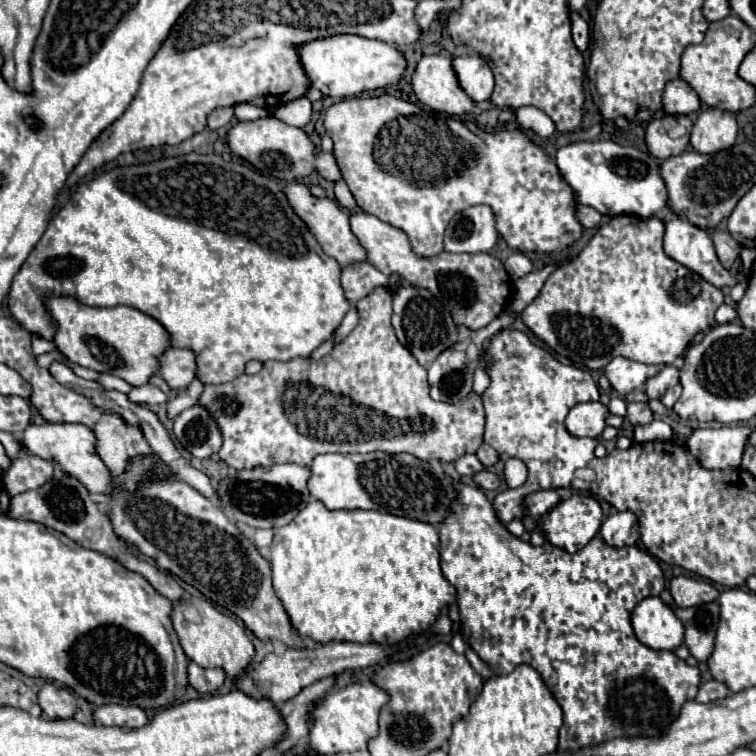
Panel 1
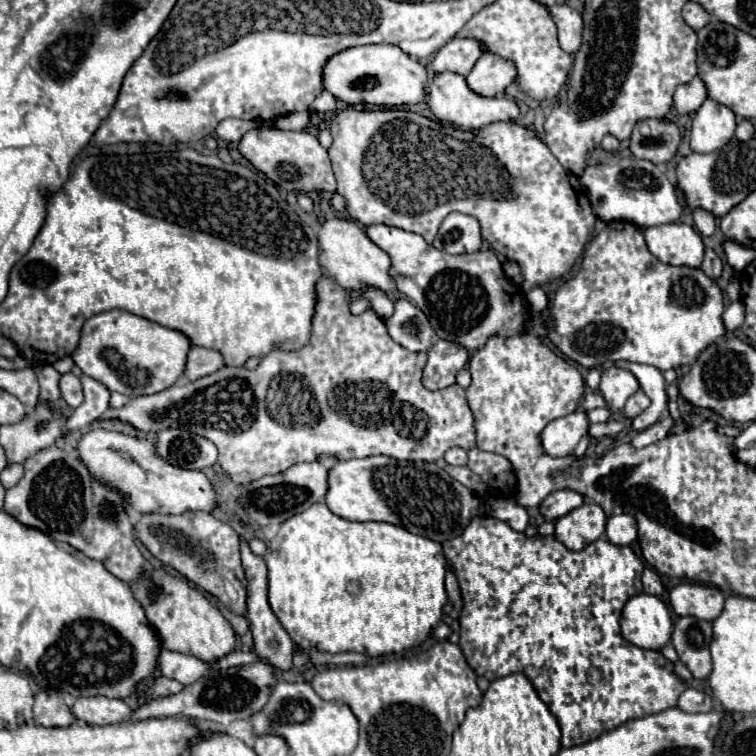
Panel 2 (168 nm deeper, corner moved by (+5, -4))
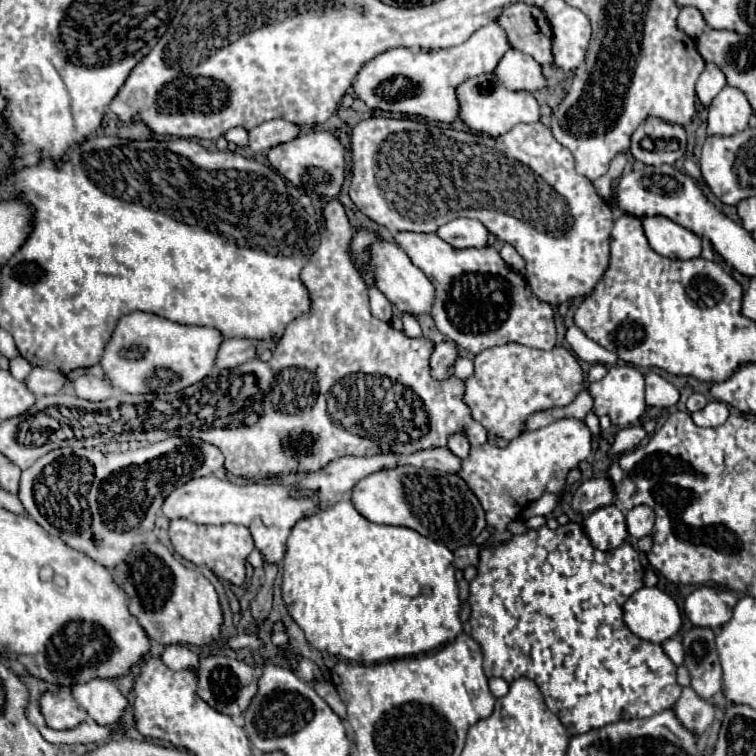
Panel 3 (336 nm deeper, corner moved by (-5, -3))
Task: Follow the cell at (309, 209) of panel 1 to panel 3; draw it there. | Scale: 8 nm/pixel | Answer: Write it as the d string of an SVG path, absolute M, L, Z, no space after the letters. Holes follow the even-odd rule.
M378 241L372 245L372 261L376 287L386 295L386 299L398 307L400 313L408 315L424 315L430 313L434 305L434 285L430 279L410 261L410 257L396 245L388 241Z

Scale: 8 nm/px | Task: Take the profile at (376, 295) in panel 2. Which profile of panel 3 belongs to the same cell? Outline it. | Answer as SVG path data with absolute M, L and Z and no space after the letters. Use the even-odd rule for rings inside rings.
M404 315L404 333L408 337L422 337L422 329L412 315Z

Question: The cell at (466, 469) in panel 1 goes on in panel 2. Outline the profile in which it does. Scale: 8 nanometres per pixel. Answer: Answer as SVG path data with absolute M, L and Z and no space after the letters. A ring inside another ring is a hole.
M450 448L446 454L444 454L444 460L452 466L466 466L468 464L468 452L462 450L462 448Z

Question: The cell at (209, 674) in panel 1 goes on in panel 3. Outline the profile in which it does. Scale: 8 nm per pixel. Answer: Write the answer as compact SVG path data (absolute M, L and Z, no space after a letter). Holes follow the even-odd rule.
M168 645L162 651L160 659L174 671L180 671L180 669L194 669L194 671L198 671L198 661L200 661L200 657L192 649L182 647L182 645Z

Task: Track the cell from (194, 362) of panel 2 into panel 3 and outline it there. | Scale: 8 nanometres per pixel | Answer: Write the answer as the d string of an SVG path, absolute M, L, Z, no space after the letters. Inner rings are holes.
M232 337L232 339L224 339L220 351L218 351L218 359L216 359L216 367L218 369L234 369L250 359L256 357L256 349L258 349L258 341L256 339L246 339L246 337Z

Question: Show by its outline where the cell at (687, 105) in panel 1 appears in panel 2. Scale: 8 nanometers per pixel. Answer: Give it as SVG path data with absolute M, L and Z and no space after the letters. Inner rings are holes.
M696 76L688 84L680 84L676 88L676 92L674 92L674 108L676 108L676 112L680 116L694 114L704 104L706 98L708 98L708 94L706 94L704 82Z

